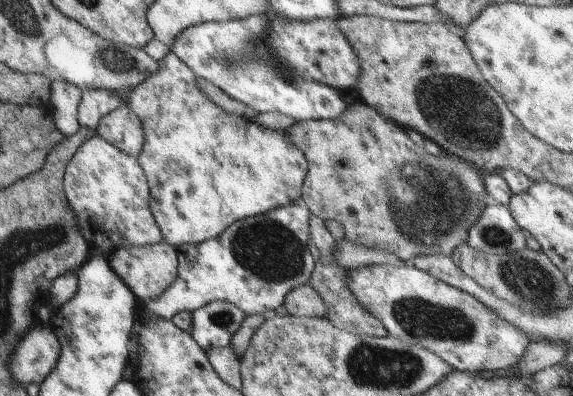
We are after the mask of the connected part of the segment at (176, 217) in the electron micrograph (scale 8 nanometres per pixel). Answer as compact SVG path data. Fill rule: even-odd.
M170 52L164 58L157 61L158 68L148 79L144 79L136 87L129 89L126 106L141 120L144 133L144 142L141 153L136 159L146 168L146 176L150 176L149 188L154 188L154 216L158 216L158 224L162 224L162 236L169 245L177 248L189 244L200 244L207 240L224 234L232 224L240 219L253 218L256 215L264 215L268 211L292 205L301 199L304 184L309 174L309 161L303 150L290 140L285 131L275 131L264 128L253 119L238 116L236 113L225 111L218 103L215 103L197 83L195 72L176 53Z

